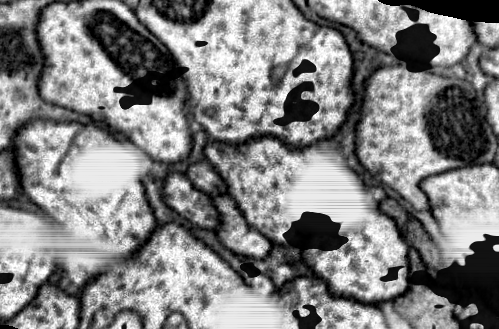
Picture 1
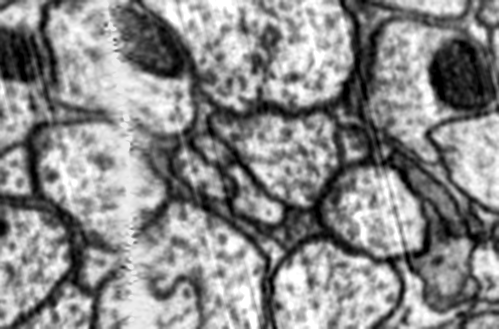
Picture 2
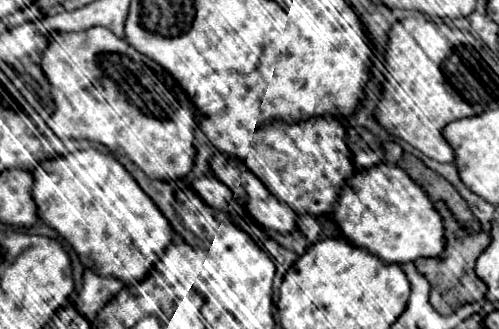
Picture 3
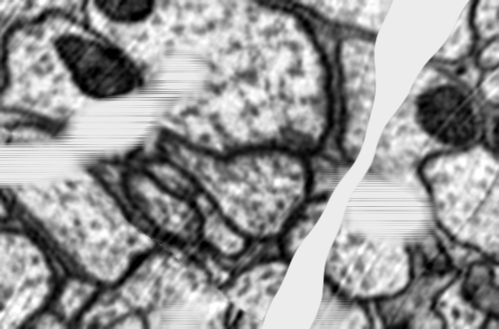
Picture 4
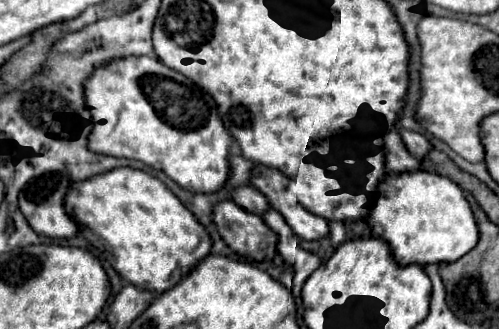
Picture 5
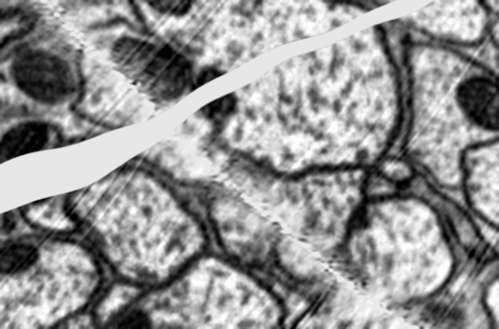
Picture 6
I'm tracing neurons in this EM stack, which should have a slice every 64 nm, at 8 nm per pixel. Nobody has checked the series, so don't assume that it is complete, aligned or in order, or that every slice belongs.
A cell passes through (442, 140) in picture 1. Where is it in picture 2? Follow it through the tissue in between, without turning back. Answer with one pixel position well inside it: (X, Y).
(421, 75)

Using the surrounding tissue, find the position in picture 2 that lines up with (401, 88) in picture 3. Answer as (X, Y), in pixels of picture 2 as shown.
(398, 89)

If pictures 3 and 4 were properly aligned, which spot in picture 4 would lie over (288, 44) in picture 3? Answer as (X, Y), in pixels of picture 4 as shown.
(231, 61)

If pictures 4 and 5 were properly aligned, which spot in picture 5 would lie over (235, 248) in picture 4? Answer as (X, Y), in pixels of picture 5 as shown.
(314, 229)

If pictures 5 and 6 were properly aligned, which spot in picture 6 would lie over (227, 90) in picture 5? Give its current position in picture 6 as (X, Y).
(201, 58)

